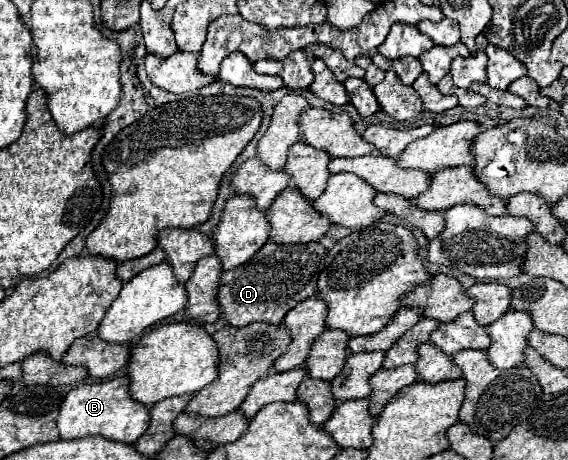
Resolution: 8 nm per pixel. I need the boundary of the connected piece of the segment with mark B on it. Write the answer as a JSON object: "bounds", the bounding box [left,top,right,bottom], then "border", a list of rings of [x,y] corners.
{"bounds":[56,377,148,443],"border":[[[126,377],[108,379],[100,383],[84,383],[74,387],[60,403],[56,427],[60,439],[72,441],[82,437],[104,437],[116,443],[134,443],[148,425],[148,407],[130,399]]]}

